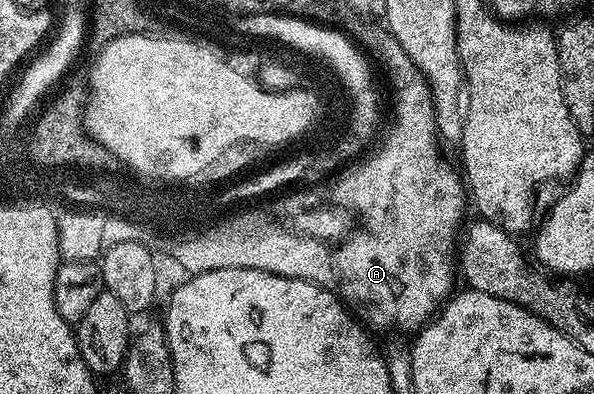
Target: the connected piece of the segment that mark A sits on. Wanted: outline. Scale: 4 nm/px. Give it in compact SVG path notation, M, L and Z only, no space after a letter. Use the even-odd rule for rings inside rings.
M374 29L369 35L375 57L386 63L390 79L394 82L394 116L390 119L390 128L382 144L370 156L367 154L359 158L337 176L338 184L334 187L337 206L353 213L357 222L358 219L362 222L362 231L355 230L337 244L334 266L338 268L341 298L363 324L371 328L379 327L382 331L395 327L398 331L417 333L430 322L455 290L456 248L460 243L466 203L468 207L468 187L463 176L441 159L443 148L434 119L433 95L426 79L419 74L388 30Z

